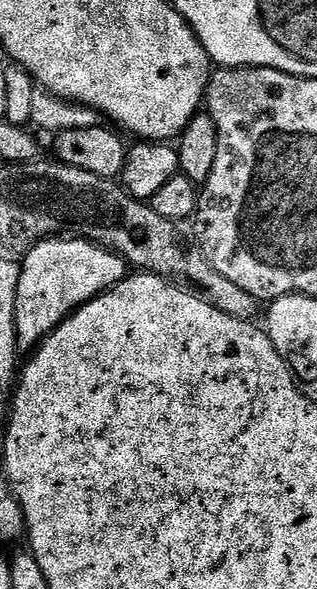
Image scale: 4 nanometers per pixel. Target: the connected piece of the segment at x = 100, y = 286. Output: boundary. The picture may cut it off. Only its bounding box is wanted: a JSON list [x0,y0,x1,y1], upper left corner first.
[16,238,128,350]

